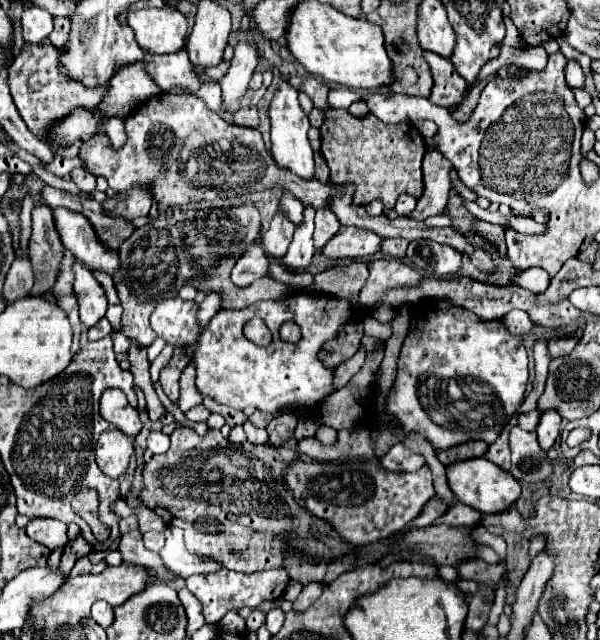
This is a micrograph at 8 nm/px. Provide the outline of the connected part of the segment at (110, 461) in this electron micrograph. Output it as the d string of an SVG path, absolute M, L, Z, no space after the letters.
M104 431L96 445L96 463L104 475L118 479L126 469L130 455L134 453L132 441L128 435L114 431Z

